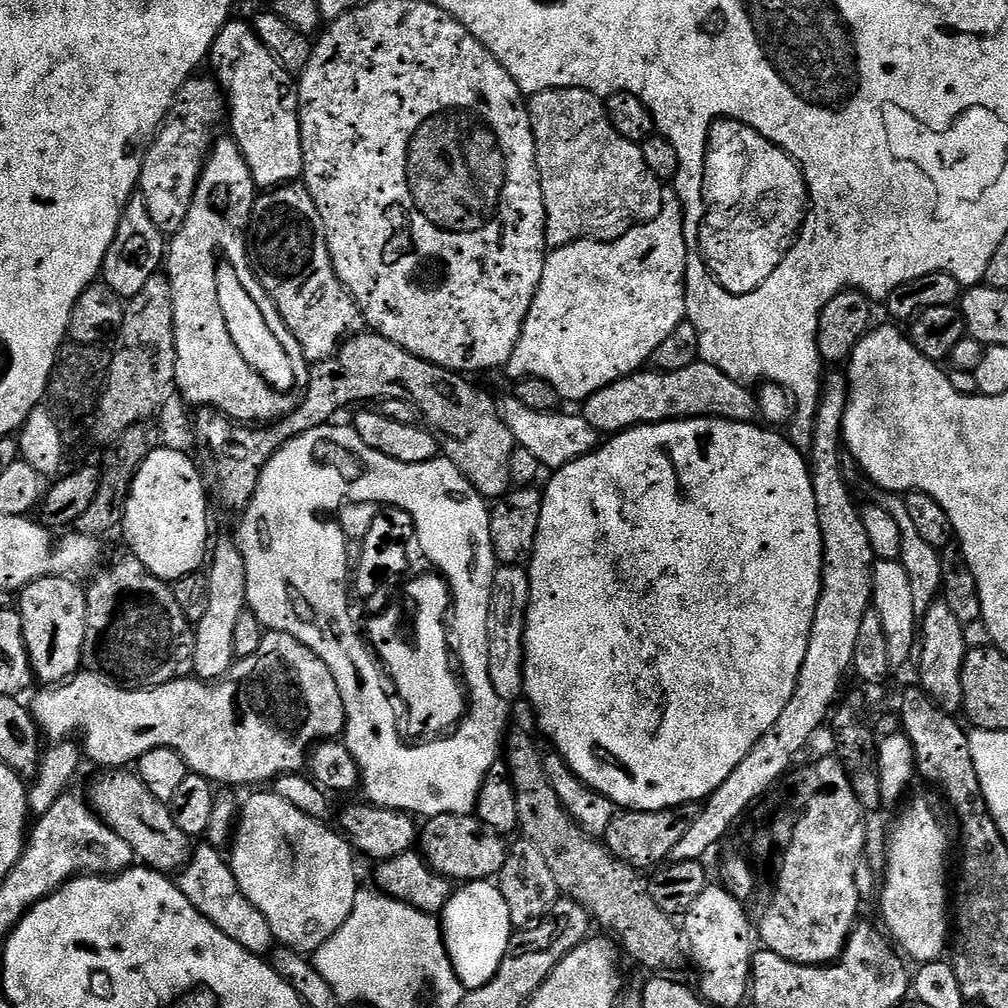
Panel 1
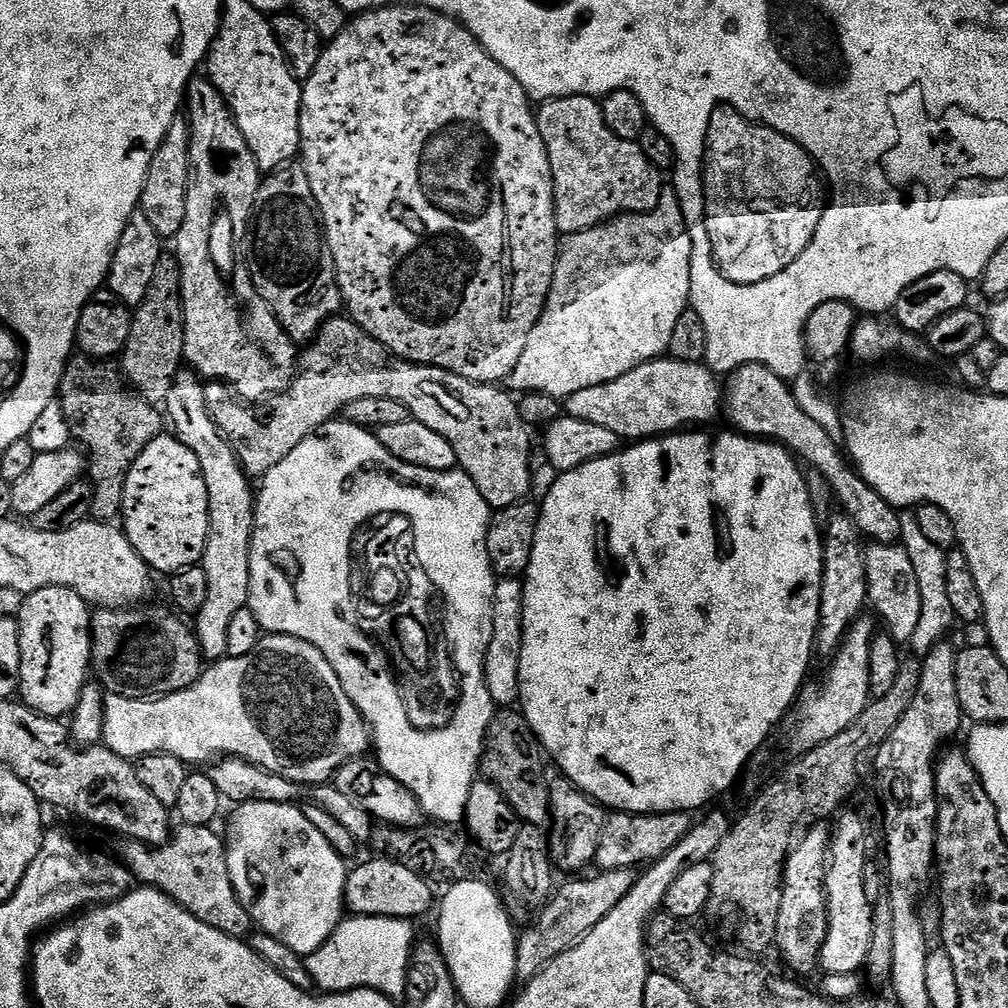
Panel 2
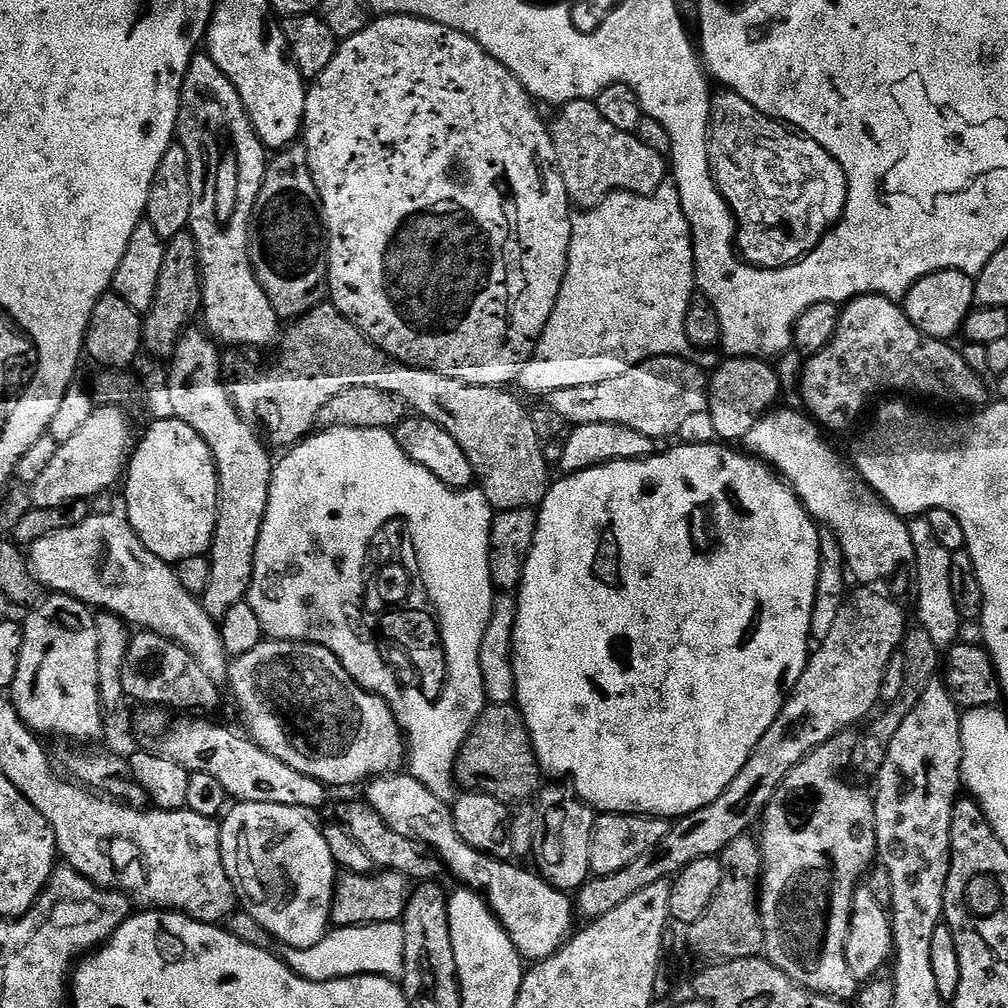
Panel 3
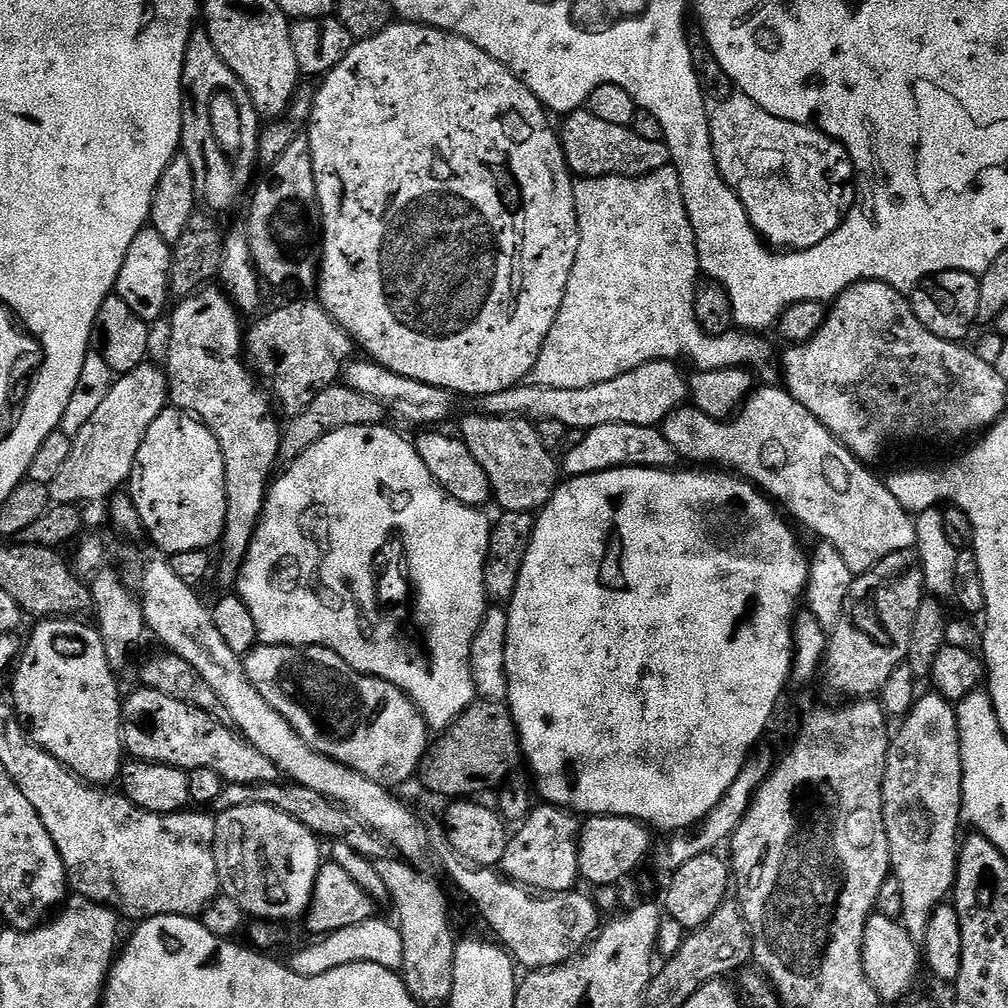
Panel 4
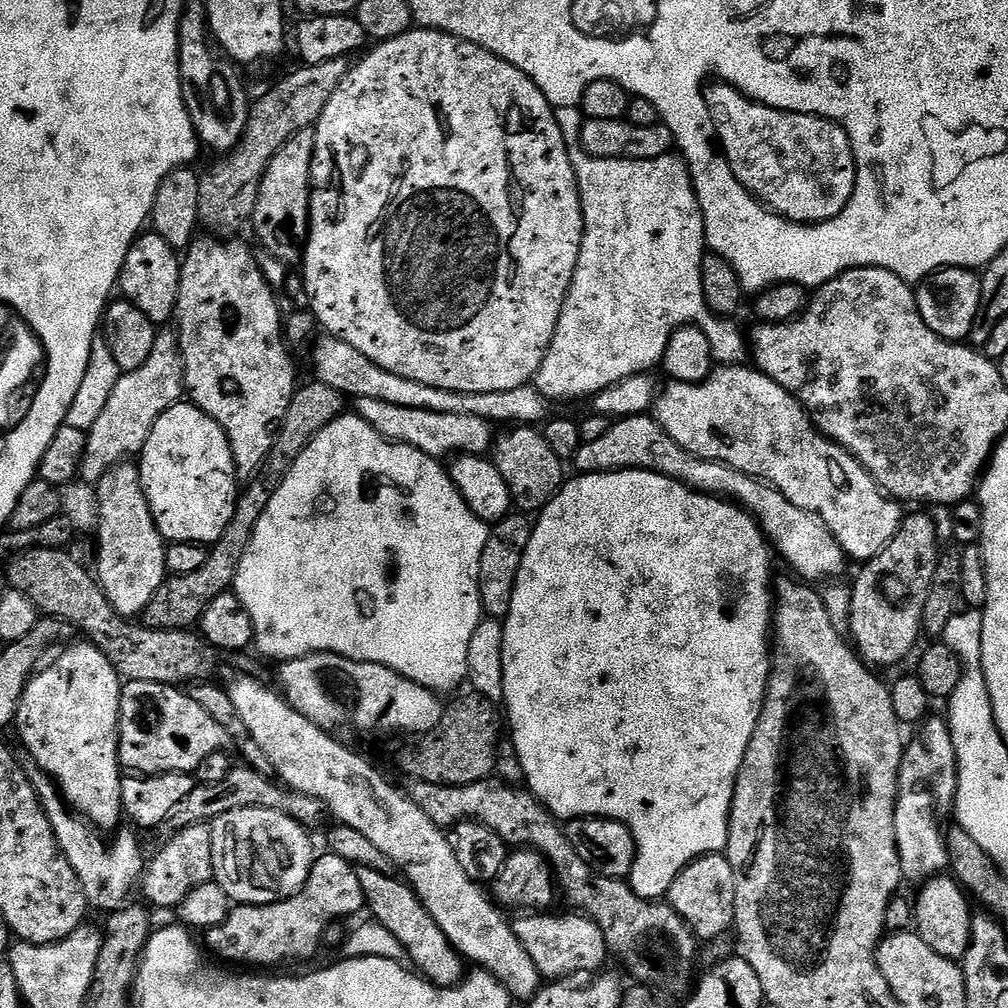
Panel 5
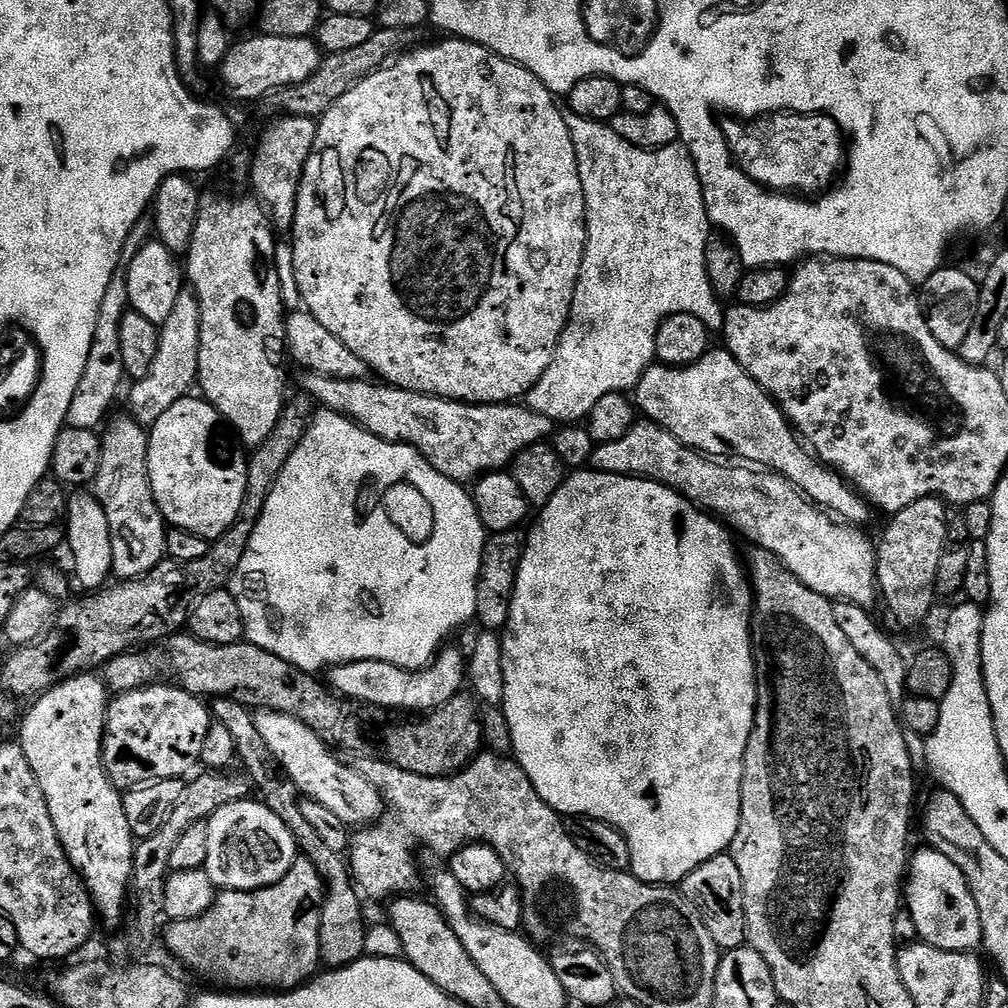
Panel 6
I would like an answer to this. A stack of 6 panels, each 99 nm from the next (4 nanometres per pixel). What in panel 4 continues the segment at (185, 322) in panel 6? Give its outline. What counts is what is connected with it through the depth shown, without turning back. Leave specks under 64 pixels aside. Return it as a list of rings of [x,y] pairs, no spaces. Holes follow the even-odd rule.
[[[145,362],[123,373],[113,383],[110,394],[106,394],[102,407],[91,416],[86,426],[82,426],[79,434],[72,437],[70,458],[66,458],[62,470],[55,476],[54,482],[48,485],[51,503],[81,506],[92,501],[107,501],[113,494],[119,493],[132,479],[134,458],[138,458],[138,446],[142,446],[142,438],[146,438],[150,422],[154,422],[154,418],[158,418],[158,414],[162,414],[169,404],[168,377],[163,367],[155,368],[152,362]]]

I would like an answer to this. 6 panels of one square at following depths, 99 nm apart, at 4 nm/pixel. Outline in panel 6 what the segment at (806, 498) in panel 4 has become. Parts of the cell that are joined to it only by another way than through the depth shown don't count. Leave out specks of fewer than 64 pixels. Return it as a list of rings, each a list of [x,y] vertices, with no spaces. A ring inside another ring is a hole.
[[[710,350],[698,362],[688,364],[684,368],[653,363],[652,367],[644,371],[644,376],[634,389],[634,404],[643,415],[644,412],[648,415],[645,417],[651,423],[674,434],[674,438],[678,438],[686,447],[695,448],[712,458],[735,458],[752,466],[763,466],[785,476],[811,503],[827,510],[833,517],[853,526],[864,526],[867,522],[868,512],[870,513],[868,501],[839,472],[823,464],[809,451],[779,404],[764,391],[761,384],[750,378],[748,371],[727,350]]]

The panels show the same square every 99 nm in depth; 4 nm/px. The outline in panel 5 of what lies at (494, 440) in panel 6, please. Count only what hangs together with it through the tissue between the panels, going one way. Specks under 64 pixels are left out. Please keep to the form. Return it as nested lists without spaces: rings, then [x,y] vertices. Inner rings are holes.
[[[376,398],[356,400],[354,406],[356,406],[356,408],[354,408],[355,415],[361,416],[371,428],[378,430],[378,434],[382,434],[387,440],[391,440],[397,444],[409,444],[411,448],[422,450],[428,456],[437,458],[445,458],[444,456],[452,458],[457,454],[480,456],[481,454],[487,453],[494,444],[493,425],[486,423],[482,418],[474,418],[466,414],[438,414],[434,410],[426,410],[425,408],[393,406],[388,402],[378,402]]]

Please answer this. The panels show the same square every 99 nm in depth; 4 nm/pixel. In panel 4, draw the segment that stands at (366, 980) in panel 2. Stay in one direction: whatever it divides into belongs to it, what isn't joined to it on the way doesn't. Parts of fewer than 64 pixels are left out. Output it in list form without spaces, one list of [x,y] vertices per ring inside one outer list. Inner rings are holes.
[[[373,918],[346,926],[337,932],[329,932],[317,944],[309,948],[300,948],[292,957],[286,960],[288,969],[294,974],[302,974],[306,978],[318,978],[318,974],[330,974],[330,970],[338,970],[338,966],[351,964],[377,964],[393,970],[403,969],[404,955],[402,954],[402,934],[395,923],[387,924],[384,920]]]

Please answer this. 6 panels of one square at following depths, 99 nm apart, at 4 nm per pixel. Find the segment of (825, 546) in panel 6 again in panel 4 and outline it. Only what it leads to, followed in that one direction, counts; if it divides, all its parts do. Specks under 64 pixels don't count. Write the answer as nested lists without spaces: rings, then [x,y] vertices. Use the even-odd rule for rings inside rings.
[[[607,424],[589,428],[576,445],[563,453],[562,468],[569,477],[589,476],[595,472],[605,472],[611,468],[658,468],[668,470],[678,460],[678,449],[664,437],[659,427],[630,426],[629,424]]]

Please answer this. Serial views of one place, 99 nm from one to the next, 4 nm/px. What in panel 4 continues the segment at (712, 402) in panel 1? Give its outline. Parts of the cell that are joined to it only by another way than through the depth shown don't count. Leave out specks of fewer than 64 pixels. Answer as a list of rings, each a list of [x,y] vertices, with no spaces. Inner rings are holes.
[[[655,360],[646,366],[638,366],[638,370],[630,370],[618,378],[610,378],[610,382],[598,382],[594,386],[586,386],[578,390],[558,390],[554,386],[542,386],[535,382],[515,384],[510,390],[498,390],[498,394],[486,394],[479,397],[479,411],[485,416],[514,416],[517,420],[545,420],[554,418],[554,422],[562,422],[569,430],[587,430],[606,426],[607,424],[629,424],[630,426],[663,425],[664,419],[672,412],[685,407],[689,399],[688,376],[680,373],[679,363],[670,360]]]

